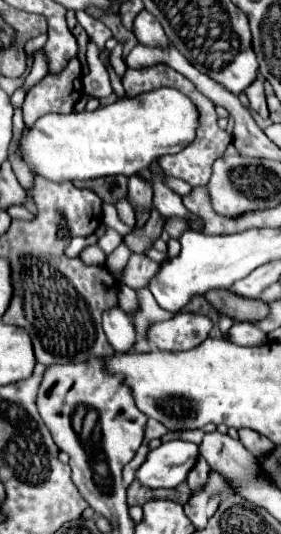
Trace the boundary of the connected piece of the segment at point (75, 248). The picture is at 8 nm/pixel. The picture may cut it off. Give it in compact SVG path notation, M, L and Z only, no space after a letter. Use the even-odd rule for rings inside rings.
M89 235L89 237L75 237L73 241L71 241L71 245L67 247L67 255L69 257L79 257L79 253L85 249L85 247L89 247L89 245L95 245L99 239L97 239L97 235Z

